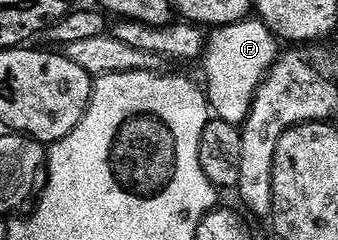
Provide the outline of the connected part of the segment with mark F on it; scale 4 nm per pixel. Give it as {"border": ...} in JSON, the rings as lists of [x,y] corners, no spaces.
{"border":[[[246,19],[231,26],[218,27],[208,36],[203,54],[208,83],[205,94],[210,110],[218,118],[242,126],[256,89],[279,56],[277,46],[279,41],[275,35],[258,19]]]}

